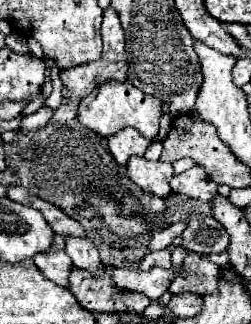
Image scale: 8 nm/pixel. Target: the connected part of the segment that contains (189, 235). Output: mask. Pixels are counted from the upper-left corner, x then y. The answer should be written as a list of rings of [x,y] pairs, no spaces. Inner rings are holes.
[[[195,212],[195,214],[189,214],[185,222],[187,222],[187,228],[181,234],[183,248],[197,252],[197,254],[225,252],[229,238],[223,226],[219,226],[219,222],[213,216]]]

